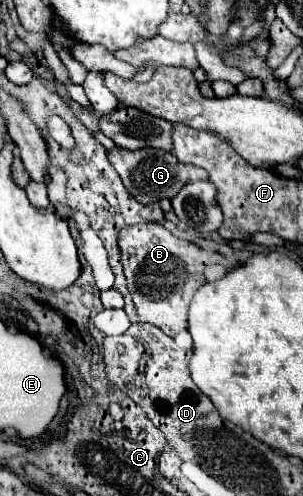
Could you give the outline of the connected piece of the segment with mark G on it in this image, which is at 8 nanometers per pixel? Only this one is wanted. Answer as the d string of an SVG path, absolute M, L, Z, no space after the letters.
M111 148L107 150L107 158L111 160L113 168L121 176L125 188L129 194L147 204L147 202L159 202L161 198L173 198L175 192L179 192L185 184L195 180L207 180L207 172L203 168L191 166L191 164L179 164L171 152L155 150L155 148L139 148L139 150L127 150L127 148Z

